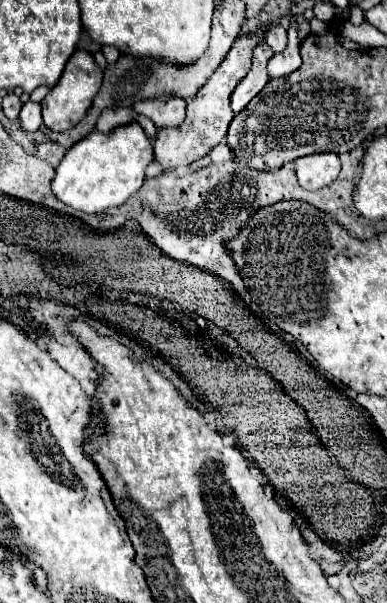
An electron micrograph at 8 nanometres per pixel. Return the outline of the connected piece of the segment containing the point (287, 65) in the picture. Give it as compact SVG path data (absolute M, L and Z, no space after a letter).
M290 18L288 26L288 48L280 54L274 54L272 60L268 60L268 76L270 78L282 78L298 70L302 64L300 60L300 40L298 40L298 22L296 18Z

